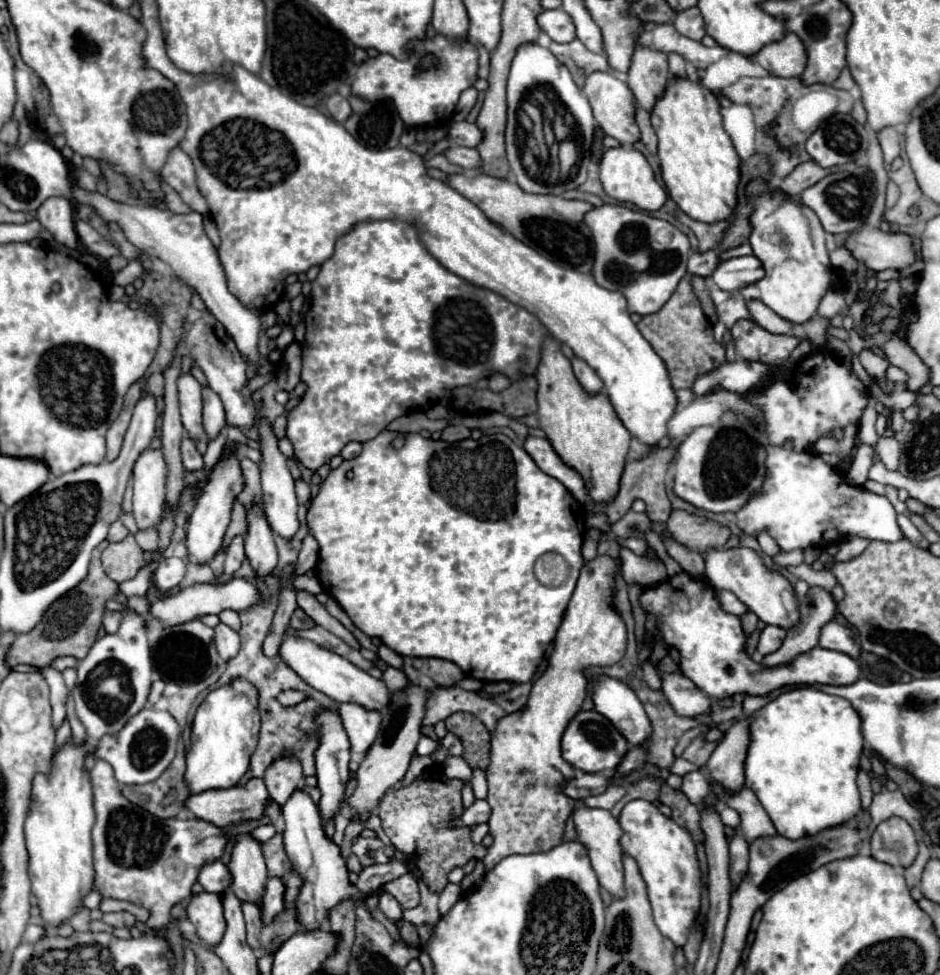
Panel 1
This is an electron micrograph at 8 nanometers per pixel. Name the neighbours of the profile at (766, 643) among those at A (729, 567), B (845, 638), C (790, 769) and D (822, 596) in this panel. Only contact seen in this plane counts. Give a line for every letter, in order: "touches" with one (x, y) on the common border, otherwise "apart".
A: touches (777, 626)
B: apart
C: apart
D: touches (779, 647)

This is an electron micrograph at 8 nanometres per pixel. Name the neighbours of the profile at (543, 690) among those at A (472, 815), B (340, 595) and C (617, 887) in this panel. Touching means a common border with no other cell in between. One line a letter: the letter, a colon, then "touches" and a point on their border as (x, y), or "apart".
A: touches (491, 809)
B: touches (565, 611)
C: touches (571, 809)

